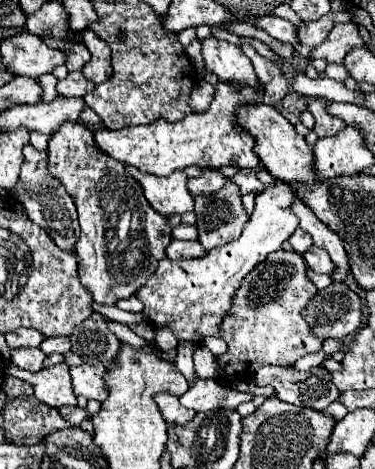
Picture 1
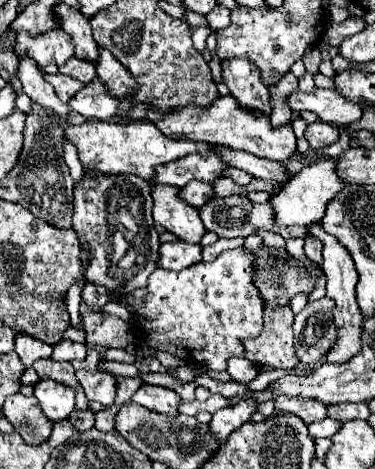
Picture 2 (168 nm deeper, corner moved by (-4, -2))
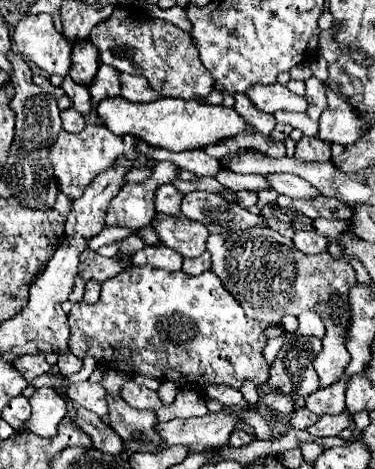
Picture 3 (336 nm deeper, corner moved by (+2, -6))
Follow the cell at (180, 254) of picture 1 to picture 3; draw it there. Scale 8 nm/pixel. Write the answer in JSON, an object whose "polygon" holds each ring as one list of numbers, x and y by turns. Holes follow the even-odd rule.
{"polygon":[[160,243,160,245,144,247,142,251,136,251,132,257,132,263,134,265,150,265,150,267,164,269,164,271,180,271,182,259,184,257,178,251,172,251]]}

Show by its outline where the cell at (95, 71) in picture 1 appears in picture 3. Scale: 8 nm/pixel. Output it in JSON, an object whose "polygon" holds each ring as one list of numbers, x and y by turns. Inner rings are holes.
{"polygon":[[120,73,120,97,132,103,160,99,160,95,156,95,156,91,148,87,146,79,140,79,138,75,128,75,128,73]]}

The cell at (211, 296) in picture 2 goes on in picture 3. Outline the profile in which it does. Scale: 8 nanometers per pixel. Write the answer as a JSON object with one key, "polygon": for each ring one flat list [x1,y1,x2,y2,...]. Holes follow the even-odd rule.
{"polygon":[[132,267,120,271,116,277,102,285,102,293,96,305,76,303,68,313,72,335,68,341,70,351,76,357,90,353,98,365,108,369,120,369,124,373,150,375,160,381,174,381,179,390,204,391,208,385,230,385,240,389,244,379,252,379,256,387,264,387,268,381,268,365,262,357,266,345,264,329,269,324,246,317,240,303,228,295,222,281,208,269,202,275,186,275,184,271,160,271,150,267]]}

